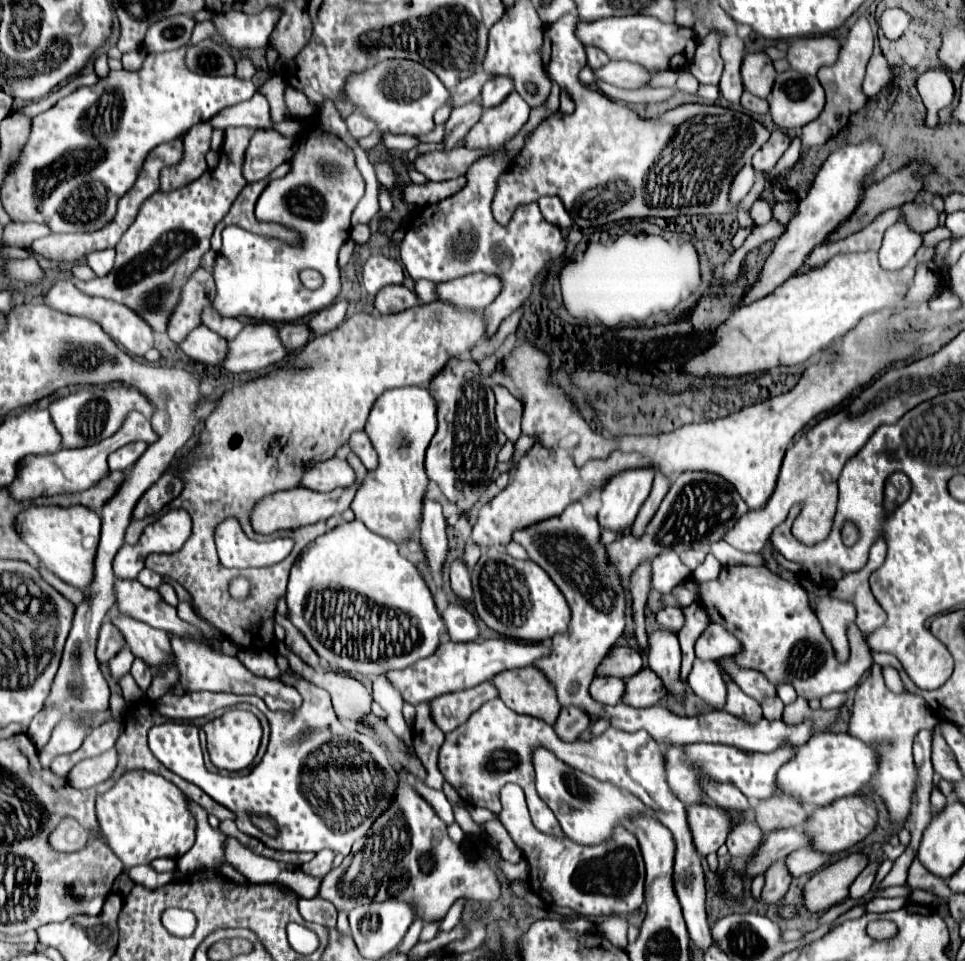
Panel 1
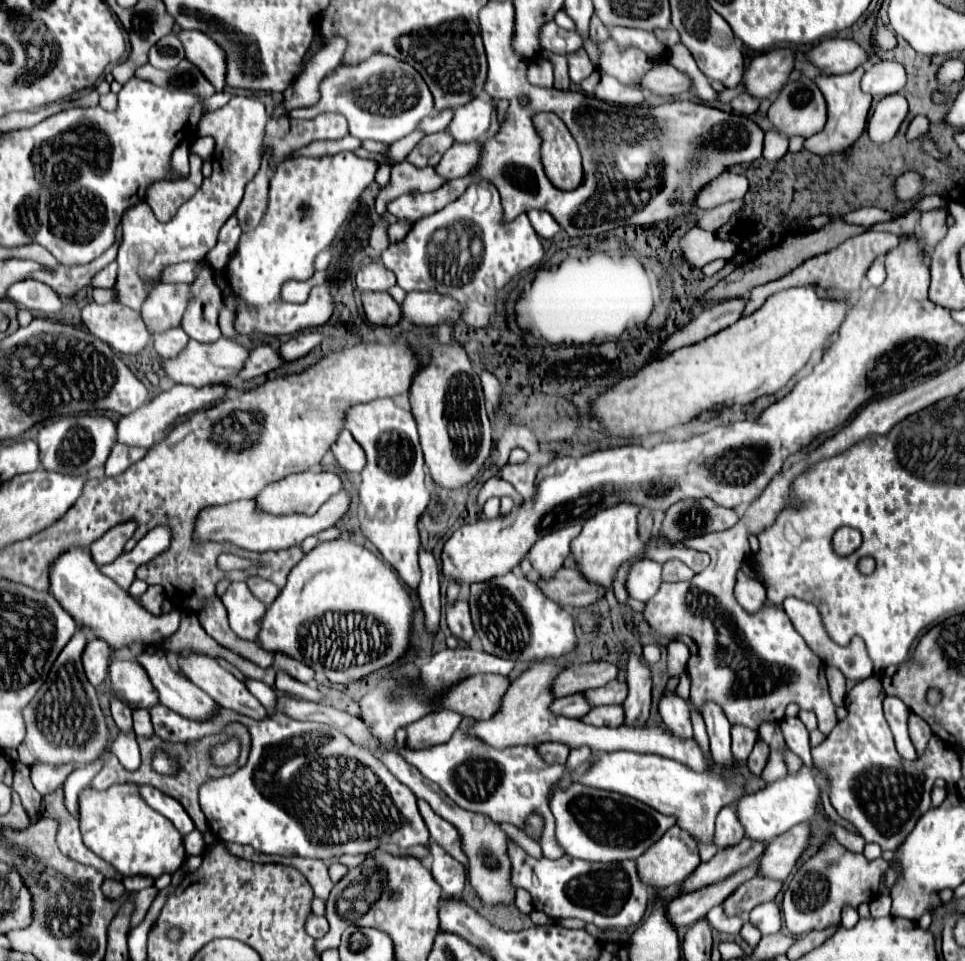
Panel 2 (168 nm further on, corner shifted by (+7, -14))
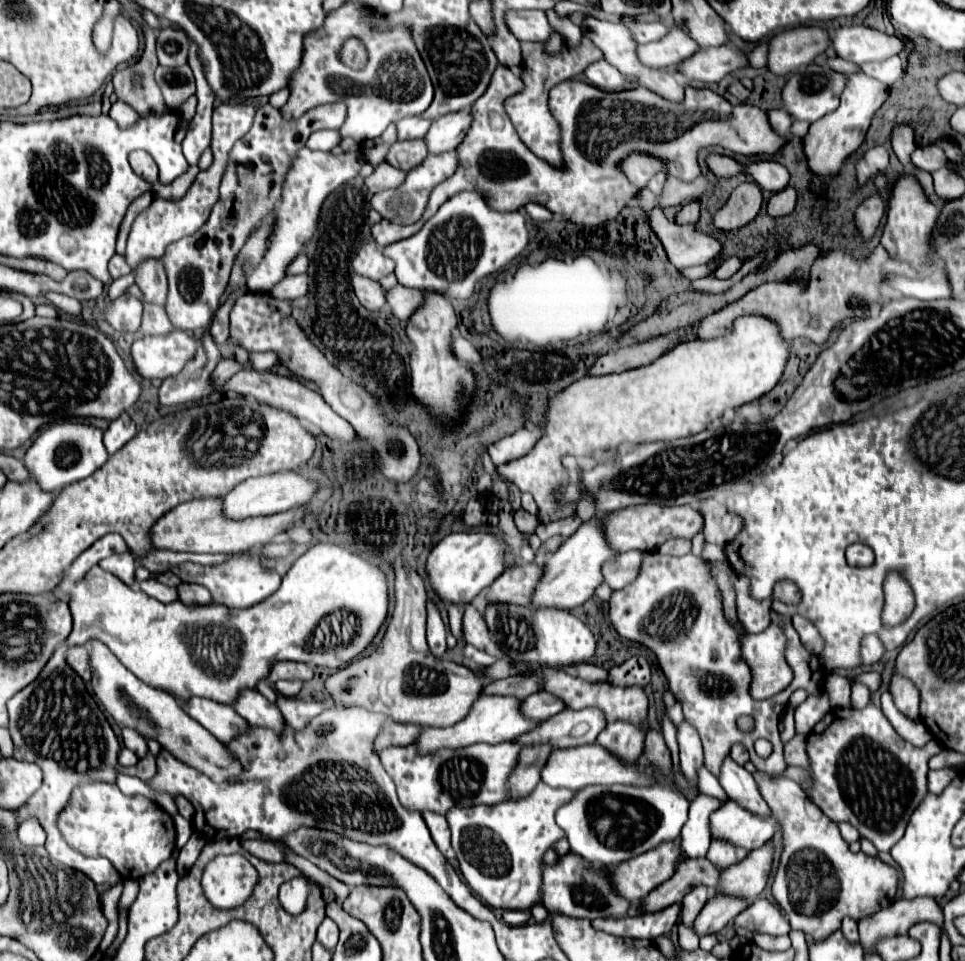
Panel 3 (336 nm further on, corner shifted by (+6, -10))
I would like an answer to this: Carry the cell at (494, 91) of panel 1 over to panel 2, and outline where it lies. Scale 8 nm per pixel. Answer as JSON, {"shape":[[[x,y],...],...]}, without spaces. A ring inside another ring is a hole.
{"shape":[[[476,98],[454,112],[454,118],[448,124],[446,132],[454,138],[454,142],[460,144],[476,142],[482,138],[482,134],[488,132],[492,124],[492,112],[494,112],[494,102],[484,102]]]}

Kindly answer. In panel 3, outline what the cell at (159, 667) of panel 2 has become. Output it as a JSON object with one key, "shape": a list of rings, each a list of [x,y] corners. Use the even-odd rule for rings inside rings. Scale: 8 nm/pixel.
{"shape":[[[189,698],[185,712],[221,742],[231,742],[231,738],[235,738],[247,726],[247,722],[229,704],[211,702],[209,698]]]}

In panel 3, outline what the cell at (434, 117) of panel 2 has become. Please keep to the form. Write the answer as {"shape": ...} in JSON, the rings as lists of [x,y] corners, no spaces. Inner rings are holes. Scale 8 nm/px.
{"shape":[[[413,116],[413,118],[403,118],[397,124],[399,130],[399,140],[411,140],[411,138],[425,138],[425,134],[429,132],[429,126],[433,124],[433,120],[421,118],[421,116]]]}

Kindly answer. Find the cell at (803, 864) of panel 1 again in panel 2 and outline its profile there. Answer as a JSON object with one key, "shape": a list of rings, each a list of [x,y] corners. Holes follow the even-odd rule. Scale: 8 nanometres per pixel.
{"shape":[[[752,878],[742,882],[724,902],[724,914],[726,916],[744,916],[752,908],[756,908],[762,902],[774,900],[774,896],[782,890],[782,882],[768,880],[768,878]]]}

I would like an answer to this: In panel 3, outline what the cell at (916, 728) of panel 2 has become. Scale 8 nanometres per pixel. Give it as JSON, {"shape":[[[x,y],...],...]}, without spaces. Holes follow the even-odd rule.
{"shape":[[[893,676],[891,680],[891,690],[893,694],[893,700],[895,700],[895,706],[907,716],[911,718],[913,722],[919,722],[919,690],[907,680],[907,678],[901,678],[901,676]]]}

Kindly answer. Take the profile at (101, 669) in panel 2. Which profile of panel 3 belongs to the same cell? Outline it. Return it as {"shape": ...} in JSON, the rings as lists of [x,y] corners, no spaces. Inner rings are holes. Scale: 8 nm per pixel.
{"shape":[[[73,646],[67,650],[67,662],[73,666],[73,670],[89,684],[91,682],[91,670],[89,670],[89,650],[85,646]]]}

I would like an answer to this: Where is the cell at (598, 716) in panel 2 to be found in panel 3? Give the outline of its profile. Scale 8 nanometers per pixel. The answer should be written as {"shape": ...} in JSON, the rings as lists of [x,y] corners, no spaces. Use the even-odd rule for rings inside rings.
{"shape":[[[597,708],[583,710],[563,710],[549,718],[529,734],[517,738],[519,744],[541,744],[547,742],[553,748],[571,748],[581,744],[591,744],[599,736],[599,732],[607,726],[607,718]]]}

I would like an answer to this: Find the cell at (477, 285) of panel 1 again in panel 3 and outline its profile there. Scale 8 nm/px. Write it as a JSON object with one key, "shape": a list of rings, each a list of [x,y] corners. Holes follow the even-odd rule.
{"shape":[[[395,286],[393,290],[387,292],[387,304],[391,306],[393,314],[399,320],[407,320],[413,316],[413,310],[425,302],[425,294],[421,290],[405,288],[405,286]]]}

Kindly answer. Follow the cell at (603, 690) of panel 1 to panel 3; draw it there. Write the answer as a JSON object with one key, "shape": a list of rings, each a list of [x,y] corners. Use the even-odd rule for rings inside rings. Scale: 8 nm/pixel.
{"shape":[[[535,692],[529,698],[525,698],[521,702],[521,710],[525,716],[529,718],[537,718],[537,720],[549,720],[555,714],[563,712],[567,706],[563,702],[559,702],[557,696],[549,694],[549,692]]]}

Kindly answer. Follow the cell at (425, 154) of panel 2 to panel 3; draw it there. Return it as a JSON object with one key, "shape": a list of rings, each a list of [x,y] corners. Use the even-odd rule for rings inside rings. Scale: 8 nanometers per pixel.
{"shape":[[[423,138],[395,142],[387,154],[387,162],[401,170],[411,170],[413,166],[419,166],[425,158],[427,158],[427,146]]]}

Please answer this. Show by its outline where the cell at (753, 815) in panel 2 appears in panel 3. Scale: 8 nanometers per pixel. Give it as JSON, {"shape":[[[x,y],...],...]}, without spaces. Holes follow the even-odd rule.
{"shape":[[[727,800],[719,810],[711,814],[711,834],[713,838],[723,838],[735,846],[755,850],[769,842],[779,830],[779,820],[775,816],[757,816],[747,812],[741,804]]]}

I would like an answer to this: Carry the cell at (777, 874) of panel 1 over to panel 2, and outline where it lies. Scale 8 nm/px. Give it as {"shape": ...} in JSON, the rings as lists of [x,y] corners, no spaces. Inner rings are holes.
{"shape":[[[764,902],[760,906],[756,906],[750,914],[748,914],[748,922],[758,928],[762,932],[762,936],[766,934],[776,934],[780,932],[782,926],[782,916],[780,916],[780,906],[776,902]]]}

